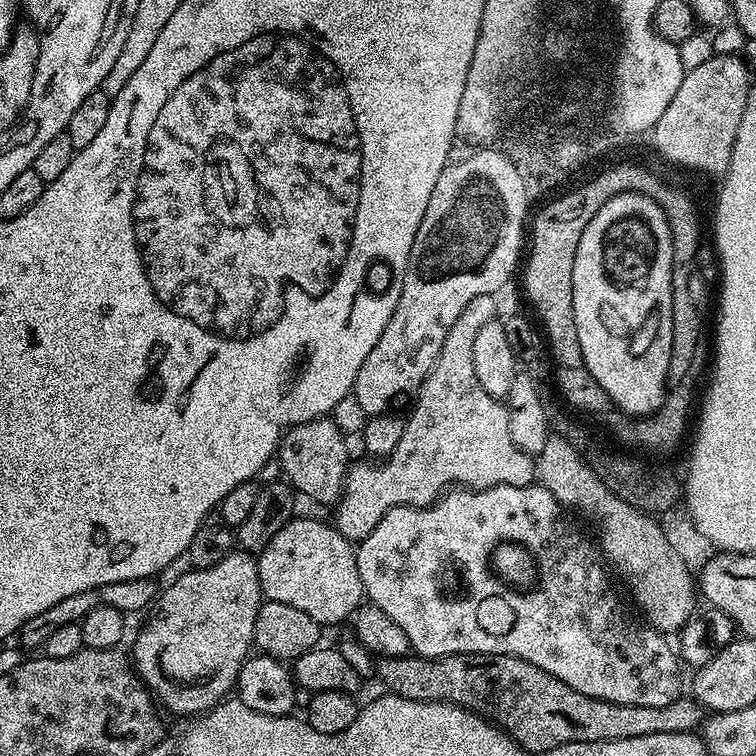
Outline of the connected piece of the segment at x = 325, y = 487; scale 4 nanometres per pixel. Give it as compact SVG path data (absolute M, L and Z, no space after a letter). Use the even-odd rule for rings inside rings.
M321 418L293 424L283 433L278 449L278 459L287 483L297 493L316 504L335 505L344 491L344 478L348 474L348 444L345 433L331 418Z

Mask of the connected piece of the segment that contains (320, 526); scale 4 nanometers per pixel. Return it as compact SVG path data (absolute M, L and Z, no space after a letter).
M304 516L289 520L274 538L270 538L270 546L259 553L258 563L260 565L260 590L264 600L274 602L286 602L286 606L295 606L310 614L314 622L322 626L328 624L340 624L349 619L360 607L365 599L362 578L358 574L358 562L356 561L356 548L353 541L346 539L331 523L323 524L320 520L311 520Z

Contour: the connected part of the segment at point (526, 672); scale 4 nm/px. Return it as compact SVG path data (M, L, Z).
M474 652L471 656L440 656L437 660L434 658L426 658L425 656L417 656L409 654L407 656L386 656L379 661L378 676L380 672L380 680L385 684L387 691L394 696L401 696L407 700L414 702L438 702L445 700L447 704L456 704L460 708L468 708L472 712L477 712L483 716L485 720L496 725L497 728L503 728L505 734L516 743L519 748L524 749L525 753L542 754L546 750L554 750L554 746L566 746L570 742L618 742L622 738L642 738L642 734L678 734L679 732L696 732L700 725L706 719L706 709L700 705L695 698L677 698L674 702L670 702L666 706L626 706L618 702L606 702L598 698L590 698L586 694L578 694L578 690L574 690L570 686L566 686L566 682L562 682L558 678L554 678L554 674L550 674L546 670L542 670L542 666L534 666L534 662L526 662L517 656L507 656L506 654L486 654L485 652Z

